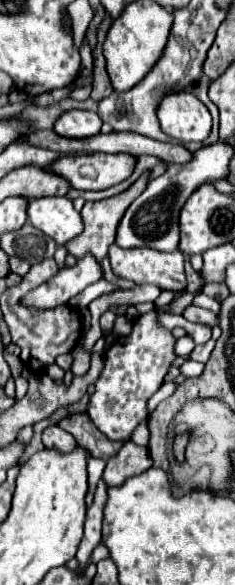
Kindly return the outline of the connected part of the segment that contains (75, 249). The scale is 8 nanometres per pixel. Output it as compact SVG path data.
M149 170L143 172L135 184L131 184L125 192L121 192L121 194L117 194L117 196L113 196L113 198L99 200L99 202L85 202L85 206L83 206L83 210L81 210L85 228L83 228L83 232L81 232L77 238L73 238L73 240L65 246L67 252L73 254L75 258L81 258L81 256L85 256L87 252L91 252L97 260L103 260L103 258L107 256L107 248L115 242L115 232L117 232L117 226L119 226L119 220L123 218L123 212L127 210L127 204L131 204L131 200L135 200L135 198L143 192L143 188L145 188L147 182L149 182L149 174L151 174Z

